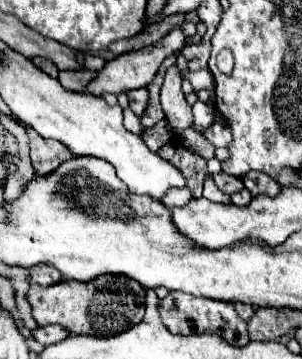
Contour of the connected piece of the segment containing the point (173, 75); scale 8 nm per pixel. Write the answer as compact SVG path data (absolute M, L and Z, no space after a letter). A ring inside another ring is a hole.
M172 65L168 71L166 71L166 77L164 77L164 85L162 85L162 91L160 91L160 103L162 103L162 109L164 109L164 115L170 123L172 129L188 129L194 121L192 117L192 107L186 103L186 97L180 89L180 71L176 65Z

